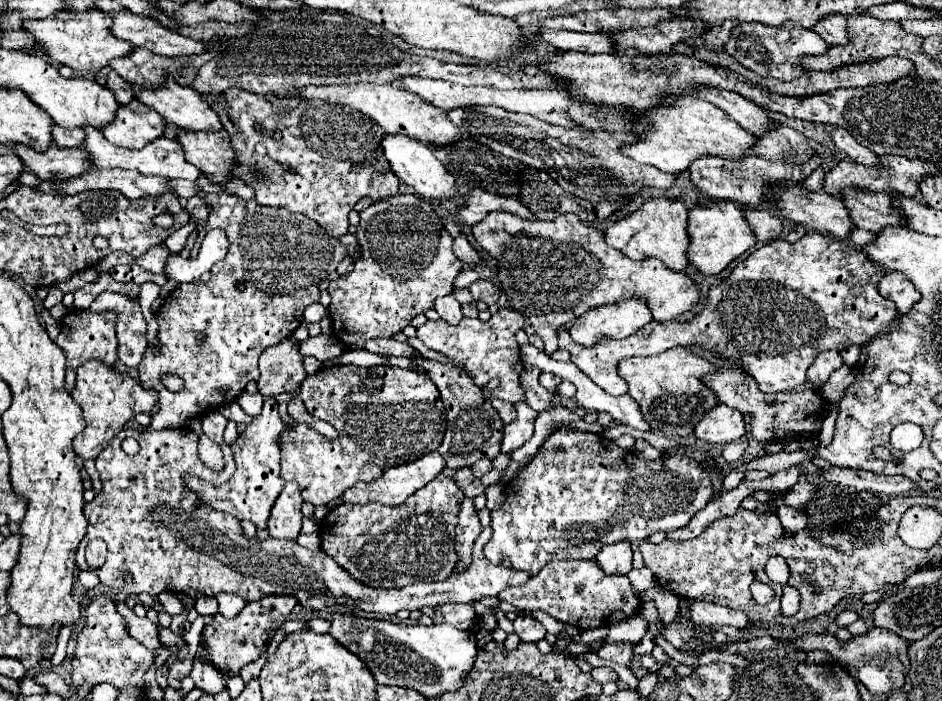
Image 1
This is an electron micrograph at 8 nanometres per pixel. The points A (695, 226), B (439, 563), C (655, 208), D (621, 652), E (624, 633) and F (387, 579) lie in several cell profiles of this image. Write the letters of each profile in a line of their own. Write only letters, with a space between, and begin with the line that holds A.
A
B F
C
D
E

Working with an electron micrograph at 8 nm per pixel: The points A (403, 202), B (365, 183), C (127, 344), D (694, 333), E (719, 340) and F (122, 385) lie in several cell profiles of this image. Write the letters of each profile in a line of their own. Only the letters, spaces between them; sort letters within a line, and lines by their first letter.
A
B
C
D E
F

